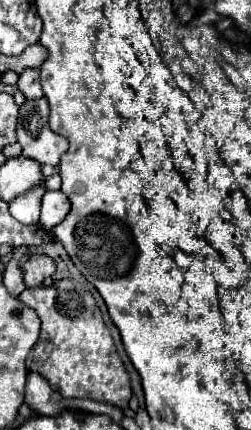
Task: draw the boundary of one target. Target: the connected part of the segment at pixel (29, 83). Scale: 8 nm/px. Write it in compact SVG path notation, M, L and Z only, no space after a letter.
M25 69L19 77L17 87L21 89L21 93L27 99L41 99L43 91L41 91L41 83L39 83L39 69Z

